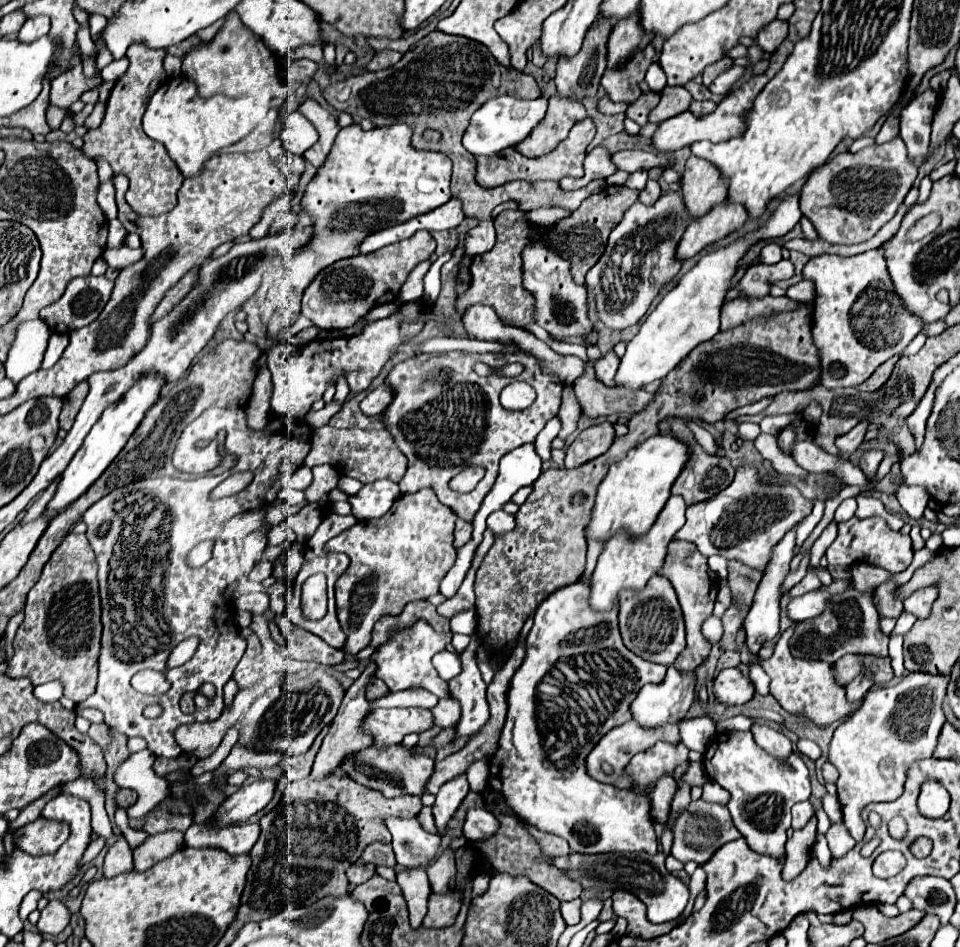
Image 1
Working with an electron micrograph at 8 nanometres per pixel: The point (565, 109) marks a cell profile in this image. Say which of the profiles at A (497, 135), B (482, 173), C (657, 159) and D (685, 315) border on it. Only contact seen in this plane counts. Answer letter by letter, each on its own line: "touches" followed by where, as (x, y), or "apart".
A: touches (534, 126)
B: touches (537, 156)
C: apart
D: apart

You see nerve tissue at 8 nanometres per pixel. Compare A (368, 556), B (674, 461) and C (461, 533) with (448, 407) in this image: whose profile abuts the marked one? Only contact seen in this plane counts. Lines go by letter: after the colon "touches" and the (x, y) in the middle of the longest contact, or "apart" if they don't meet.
A: touches (436, 497)
B: apart
C: touches (465, 520)

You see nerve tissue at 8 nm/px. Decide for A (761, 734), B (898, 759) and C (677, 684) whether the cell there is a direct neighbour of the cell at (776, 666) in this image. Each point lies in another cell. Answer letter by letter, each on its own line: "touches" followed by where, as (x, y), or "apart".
A: apart
B: touches (856, 710)
C: apart

